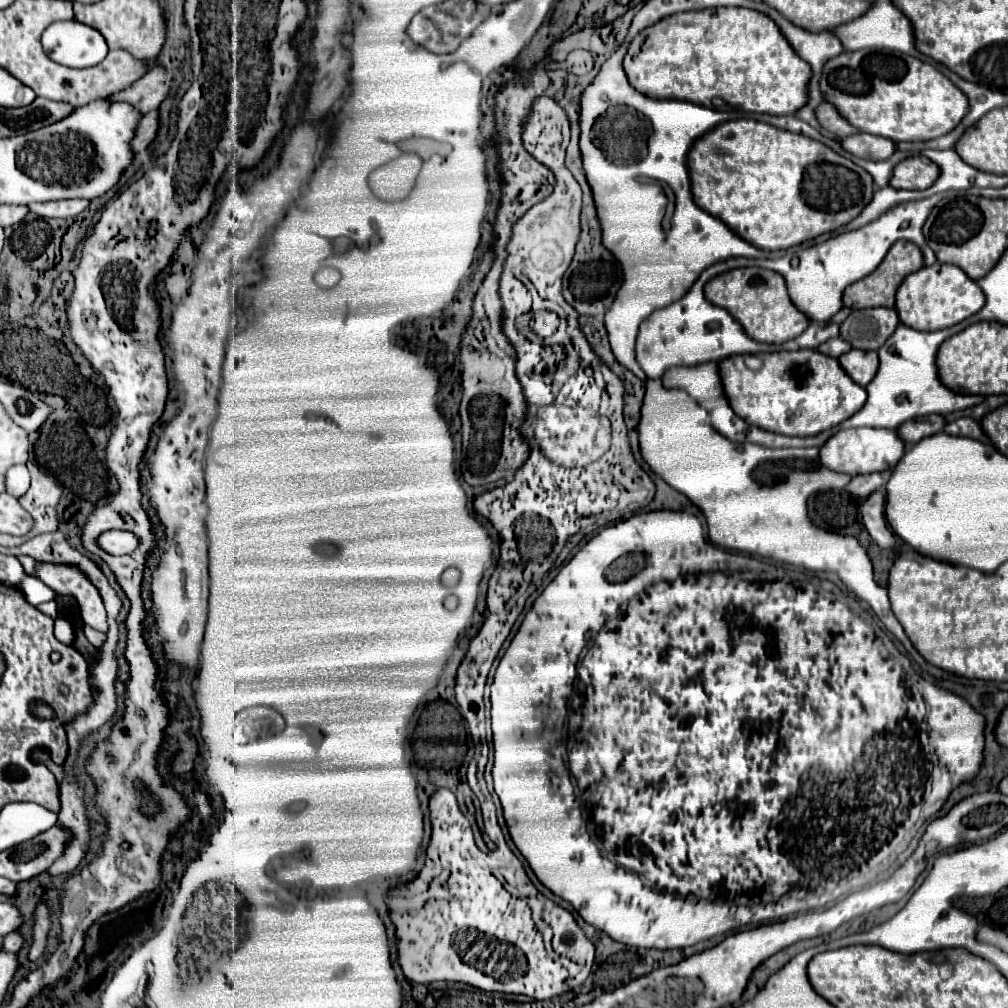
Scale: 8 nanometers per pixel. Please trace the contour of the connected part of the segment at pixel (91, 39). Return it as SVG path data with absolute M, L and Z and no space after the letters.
M76 20L50 24L42 34L42 46L54 62L68 68L90 68L108 54L102 34Z

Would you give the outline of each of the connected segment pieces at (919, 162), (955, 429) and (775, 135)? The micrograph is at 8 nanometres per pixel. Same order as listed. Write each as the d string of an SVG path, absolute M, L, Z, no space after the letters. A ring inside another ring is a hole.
M914 154L898 162L894 174L890 176L890 186L900 190L924 190L930 188L936 178L938 178L938 166L928 158Z
M958 418L956 422L946 426L946 432L950 436L966 436L966 438L974 438L974 440L980 440L980 442L990 442L988 436L982 432L980 424L972 418Z
M744 118L722 122L700 136L688 152L686 166L690 172L694 204L726 222L742 240L760 250L784 250L848 224L862 212L876 190L872 176L866 174L866 170L822 142Z

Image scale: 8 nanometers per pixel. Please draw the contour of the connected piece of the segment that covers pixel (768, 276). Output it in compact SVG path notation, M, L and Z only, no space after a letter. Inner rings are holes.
M736 268L714 276L704 286L706 300L710 304L724 308L738 324L744 328L746 336L758 342L780 344L796 338L810 324L808 318L796 310L786 292L786 282L780 274L766 268Z

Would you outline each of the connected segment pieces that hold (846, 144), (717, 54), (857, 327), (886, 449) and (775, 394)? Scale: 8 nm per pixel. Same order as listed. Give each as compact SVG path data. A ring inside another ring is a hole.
M858 132L854 136L848 136L842 140L842 148L858 158L870 158L870 160L886 160L894 152L894 142L882 136L872 136Z
M748 8L678 12L638 32L624 56L628 82L650 98L688 100L712 110L794 114L806 104L810 66L794 54L780 28Z
M894 308L852 310L840 324L840 338L858 350L878 350L896 330L900 318Z
M850 428L840 430L828 438L828 442L820 448L820 464L834 470L844 472L850 476L880 472L894 468L904 454L904 442L896 436L894 430L876 430L876 428Z
M796 350L796 352L768 352L760 354L762 366L758 370L750 370L746 366L744 354L734 354L722 358L718 362L718 372L722 378L722 388L726 390L726 398L730 408L748 424L758 426L768 432L786 434L786 436L814 436L824 430L830 430L856 414L866 402L866 390L850 380L850 376L840 368L838 360L822 356L814 350Z

